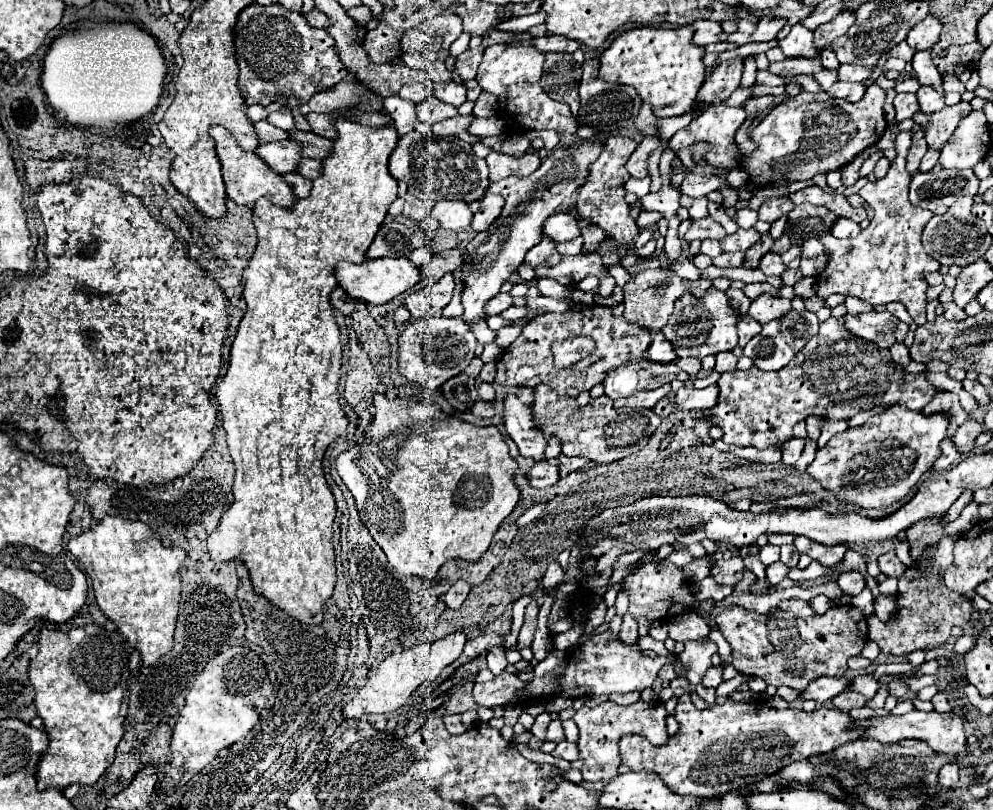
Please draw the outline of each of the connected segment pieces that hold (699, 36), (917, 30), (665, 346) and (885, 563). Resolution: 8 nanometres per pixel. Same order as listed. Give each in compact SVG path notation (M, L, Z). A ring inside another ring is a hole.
M696 20L694 24L694 44L706 46L710 42L726 42L728 34L722 30L720 22L710 22L710 20Z
M928 16L918 26L914 26L914 30L910 30L906 42L914 50L928 50L928 48L932 48L938 42L940 28L942 28L942 24L936 18Z
M654 332L654 346L650 346L650 350L646 350L646 358L652 362L660 362L660 364L678 360L674 346L664 338L662 332Z
M886 552L884 556L880 556L880 558L878 558L878 564L880 564L880 572L882 572L882 574L894 576L894 578L902 576L904 570L906 570L906 566L896 558L894 552Z

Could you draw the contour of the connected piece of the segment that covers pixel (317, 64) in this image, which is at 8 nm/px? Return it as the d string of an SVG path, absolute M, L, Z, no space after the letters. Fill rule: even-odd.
M250 4L240 12L234 30L236 62L240 66L238 86L246 104L268 106L282 96L308 102L314 94L330 90L346 78L334 50L334 38L326 30L312 28L300 12L288 12L280 4Z

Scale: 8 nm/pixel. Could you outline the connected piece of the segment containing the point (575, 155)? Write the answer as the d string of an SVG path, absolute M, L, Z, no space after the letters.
M598 140L592 144L582 142L574 146L558 146L546 156L546 160L540 164L540 168L534 174L526 178L510 176L488 186L488 192L500 194L506 200L506 206L498 222L494 222L490 230L478 232L474 240L470 240L466 246L464 262L462 262L464 290L460 296L464 306L462 320L466 324L474 324L486 318L488 300L492 300L500 292L502 284L524 262L526 252L540 242L542 222L548 216L552 216L586 182L590 172L588 168L600 156L602 146L604 146L604 140Z

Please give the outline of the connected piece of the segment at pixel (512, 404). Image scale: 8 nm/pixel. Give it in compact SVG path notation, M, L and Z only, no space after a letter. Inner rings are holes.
M508 396L504 400L504 420L506 420L506 432L516 442L520 456L532 458L532 460L546 460L544 450L548 440L534 424L532 412L528 404L522 404L516 396Z

